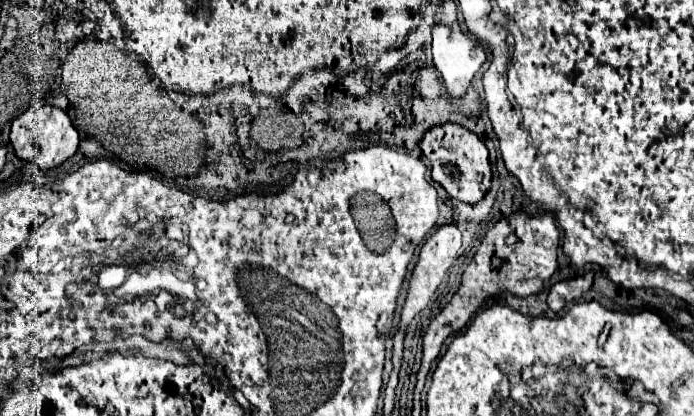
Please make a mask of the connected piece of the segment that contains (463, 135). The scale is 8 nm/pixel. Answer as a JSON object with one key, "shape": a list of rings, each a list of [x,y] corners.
{"shape":[[[445,123],[431,127],[419,141],[421,151],[429,157],[433,167],[433,179],[443,185],[443,189],[463,201],[463,203],[477,203],[491,187],[491,165],[487,157],[487,147],[479,141],[475,133],[469,133],[467,127],[457,123]]]}

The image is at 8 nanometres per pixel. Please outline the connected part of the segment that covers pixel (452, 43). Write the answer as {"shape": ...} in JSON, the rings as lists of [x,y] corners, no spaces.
{"shape":[[[445,23],[433,25],[433,61],[445,81],[447,91],[453,97],[463,97],[467,93],[467,87],[475,71],[485,63],[485,59],[487,59],[487,49],[479,41],[473,41],[471,35],[467,35],[459,25],[445,25]]]}

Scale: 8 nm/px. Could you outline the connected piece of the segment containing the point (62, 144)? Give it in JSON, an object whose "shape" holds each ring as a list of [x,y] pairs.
{"shape":[[[31,105],[25,113],[21,113],[11,123],[9,139],[17,157],[33,161],[35,165],[43,169],[61,165],[65,159],[69,159],[77,151],[77,145],[79,145],[79,133],[73,127],[69,115],[63,109],[53,105]]]}

